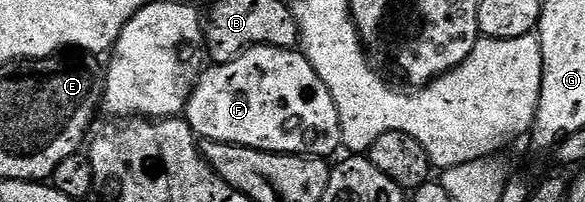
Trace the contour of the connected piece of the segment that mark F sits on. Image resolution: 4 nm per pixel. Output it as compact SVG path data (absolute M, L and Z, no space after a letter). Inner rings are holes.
M258 44L255 48L246 48L236 58L232 58L232 62L224 62L223 64L210 64L206 69L199 71L198 81L190 95L190 101L186 104L184 119L190 125L194 135L202 140L215 140L216 142L224 142L225 144L235 144L236 146L244 146L245 148L255 148L256 150L264 150L265 152L283 152L289 156L316 156L319 158L330 158L334 151L342 148L342 135L340 134L340 118L336 114L336 102L332 102L332 94L328 94L328 86L324 86L324 82L320 82L320 78L316 74L316 70L312 70L312 66L302 55L301 51L293 48L273 48L272 46L264 46Z

